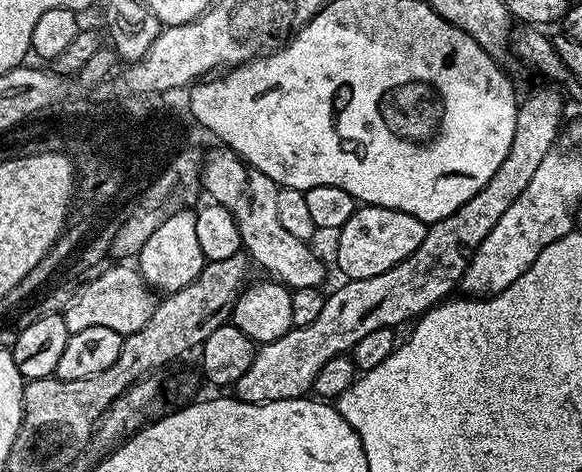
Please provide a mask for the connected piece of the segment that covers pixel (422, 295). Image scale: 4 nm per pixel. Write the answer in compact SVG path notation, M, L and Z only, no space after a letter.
M543 85L547 86L533 91L527 99L519 102L513 144L509 144L509 156L501 160L501 168L493 172L493 180L489 180L489 184L485 184L485 188L481 188L473 200L461 204L453 216L445 216L445 220L430 223L425 240L417 244L417 252L401 260L401 264L389 268L389 272L381 272L381 276L344 281L344 286L327 294L325 308L321 308L313 324L296 326L285 332L281 340L262 343L256 349L253 364L249 364L245 376L235 382L234 397L240 402L253 404L304 397L311 390L313 380L317 380L317 372L321 372L321 368L333 360L333 356L347 354L357 344L357 340L369 336L369 332L377 328L399 328L402 322L410 323L418 319L431 307L444 301L454 286L456 289L462 283L469 260L473 252L477 252L481 240L493 232L497 220L501 220L509 204L513 204L513 200L525 192L541 160L545 160L550 150L556 149L559 125L563 122L565 94L554 85Z

